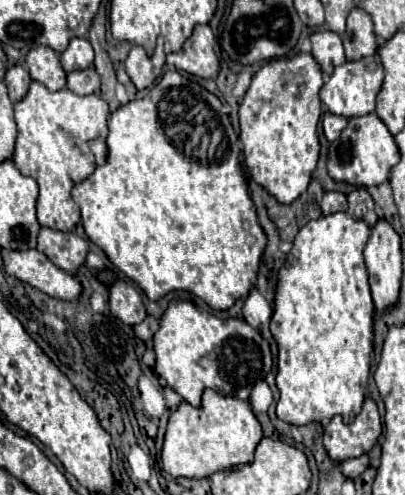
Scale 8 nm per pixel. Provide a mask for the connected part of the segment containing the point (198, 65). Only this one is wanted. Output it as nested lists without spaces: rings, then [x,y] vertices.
[[[196,25],[192,37],[182,45],[182,49],[170,55],[170,63],[178,71],[186,71],[196,77],[216,77],[218,59],[214,55],[214,45],[216,39],[212,29],[208,25]]]

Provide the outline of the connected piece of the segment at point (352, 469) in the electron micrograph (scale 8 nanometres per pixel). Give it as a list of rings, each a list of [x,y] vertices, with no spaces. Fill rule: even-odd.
[[[362,455],[358,459],[348,459],[340,465],[342,473],[348,477],[348,479],[356,479],[360,473],[364,473],[364,469],[368,467],[368,455]]]

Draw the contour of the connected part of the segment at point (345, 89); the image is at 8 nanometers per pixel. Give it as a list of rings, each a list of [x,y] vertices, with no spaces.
[[[378,55],[364,57],[360,61],[346,61],[344,65],[334,69],[334,73],[328,77],[324,87],[320,89],[320,101],[334,115],[342,115],[346,119],[362,117],[374,111],[376,95],[382,87],[382,81],[384,81],[384,69],[382,69]]]

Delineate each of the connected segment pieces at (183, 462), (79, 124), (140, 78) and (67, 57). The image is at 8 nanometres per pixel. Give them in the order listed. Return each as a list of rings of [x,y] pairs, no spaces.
[[[206,389],[202,393],[200,407],[192,407],[182,401],[178,409],[170,415],[162,447],[162,467],[172,477],[210,477],[212,473],[224,471],[232,465],[250,463],[260,439],[262,427],[254,417],[248,401],[226,397],[214,389]]]
[[[32,81],[26,97],[14,103],[18,137],[12,163],[22,175],[38,183],[36,211],[42,227],[70,231],[80,221],[80,207],[74,205],[70,191],[106,161],[108,115],[108,103],[98,95],[80,97],[68,89],[52,93],[38,81]]]
[[[134,45],[126,59],[126,73],[130,75],[132,83],[138,89],[146,89],[154,85],[154,81],[158,79],[162,65],[164,65],[164,47],[156,45],[154,55],[150,57],[144,47]]]
[[[72,37],[68,49],[60,55],[60,63],[66,73],[70,71],[80,71],[90,67],[94,61],[94,51],[88,39],[84,37]]]

